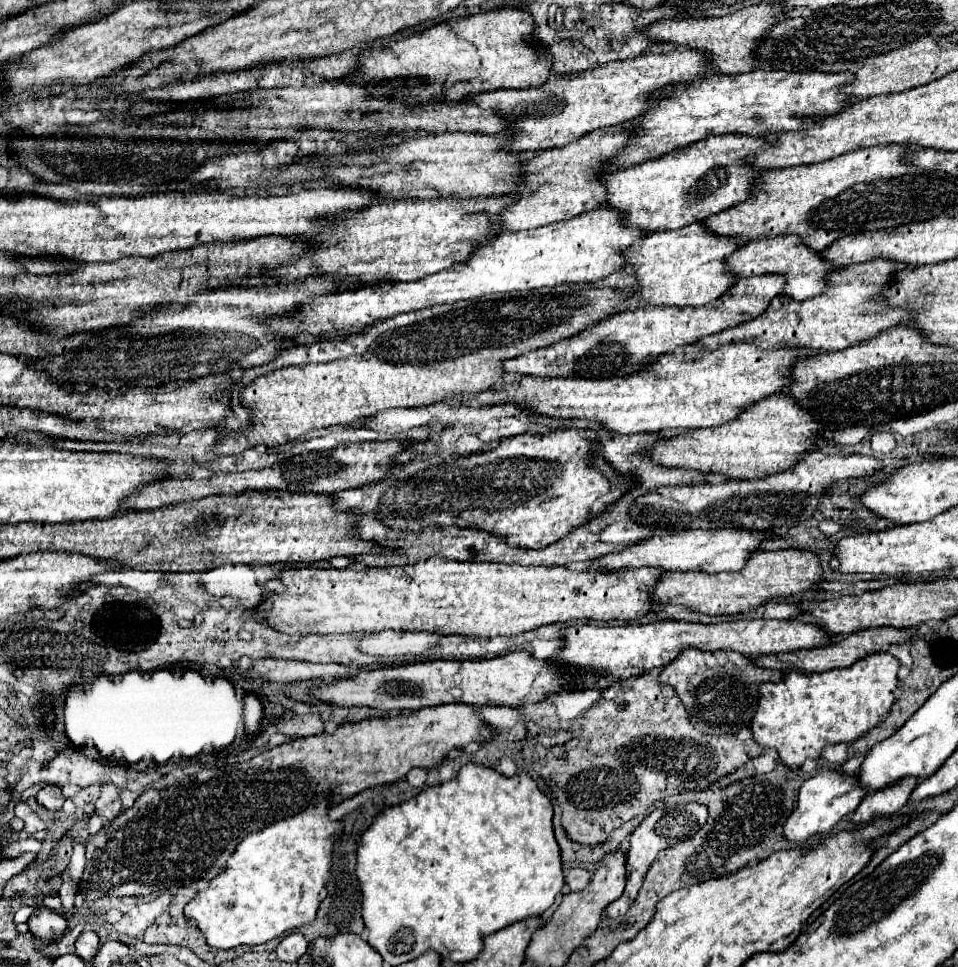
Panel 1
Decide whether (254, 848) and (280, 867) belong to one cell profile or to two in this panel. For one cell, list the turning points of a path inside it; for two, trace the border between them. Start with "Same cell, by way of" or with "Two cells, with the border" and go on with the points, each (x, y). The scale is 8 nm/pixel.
Same cell, by way of (281, 861)

